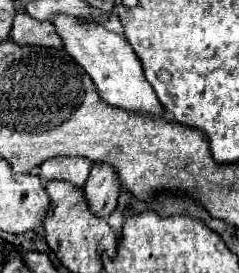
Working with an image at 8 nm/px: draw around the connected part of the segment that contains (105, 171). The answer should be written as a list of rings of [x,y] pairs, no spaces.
[[[94,163],[84,189],[90,209],[98,217],[106,219],[114,211],[118,201],[118,193],[120,193],[118,173],[114,171],[114,167],[110,167],[110,163]]]

